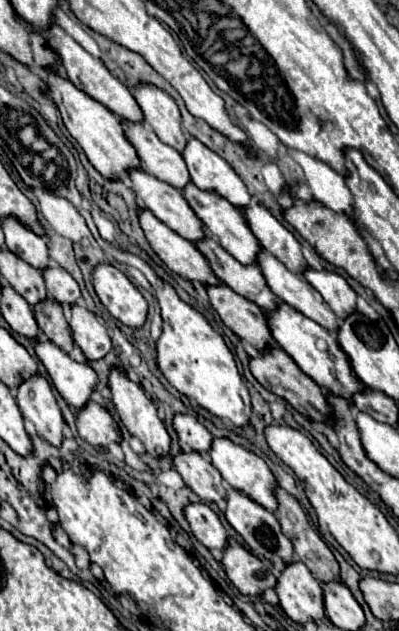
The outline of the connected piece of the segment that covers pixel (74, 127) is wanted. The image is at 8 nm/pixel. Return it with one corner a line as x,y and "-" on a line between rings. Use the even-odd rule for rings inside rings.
49,70
49,96
55,100
69,134
81,144
89,162
95,166
97,172
101,172
103,178
111,182
125,180
129,178
129,166
141,166
137,150
133,150
125,134
121,134
121,122
117,122
117,116
101,106
97,100
87,96
83,90
75,88
63,74
55,74

